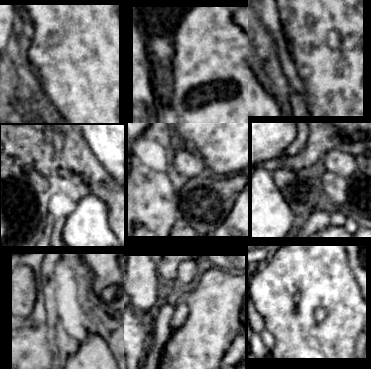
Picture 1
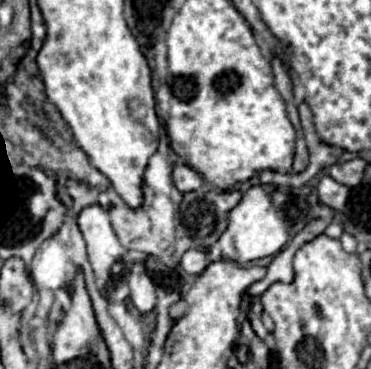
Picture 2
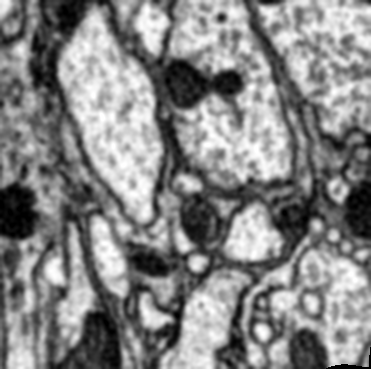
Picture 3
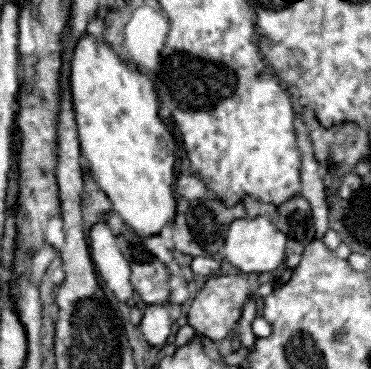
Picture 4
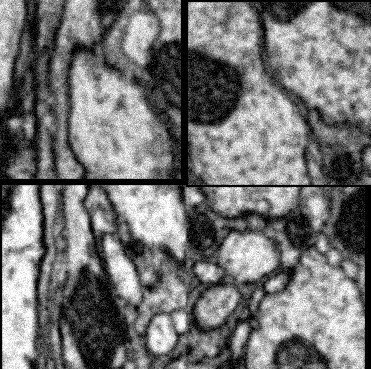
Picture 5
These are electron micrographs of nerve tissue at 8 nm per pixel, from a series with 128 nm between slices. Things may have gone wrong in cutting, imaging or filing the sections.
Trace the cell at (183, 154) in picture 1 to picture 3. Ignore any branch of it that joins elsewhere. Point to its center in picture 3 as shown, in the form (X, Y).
(189, 184)

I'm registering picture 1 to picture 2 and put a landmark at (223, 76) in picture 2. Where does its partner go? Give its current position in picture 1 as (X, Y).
(231, 83)

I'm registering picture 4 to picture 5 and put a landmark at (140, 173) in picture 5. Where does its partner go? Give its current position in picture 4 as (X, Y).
(145, 179)

